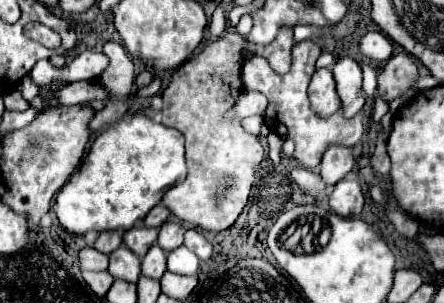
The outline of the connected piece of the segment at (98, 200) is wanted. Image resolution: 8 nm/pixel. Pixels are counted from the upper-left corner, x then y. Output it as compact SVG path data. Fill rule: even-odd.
M132 114L96 136L80 168L58 192L54 212L58 222L72 234L84 234L88 230L130 230L162 200L170 186L180 184L184 178L186 162L182 134L152 122L144 114Z

